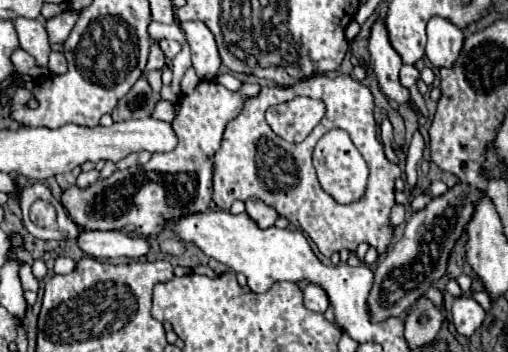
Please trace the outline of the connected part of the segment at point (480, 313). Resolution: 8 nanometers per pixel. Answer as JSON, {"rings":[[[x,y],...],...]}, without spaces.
{"rings":[[[460,296],[452,304],[452,318],[454,318],[454,326],[458,334],[472,336],[476,328],[482,326],[486,312],[472,296]]]}

